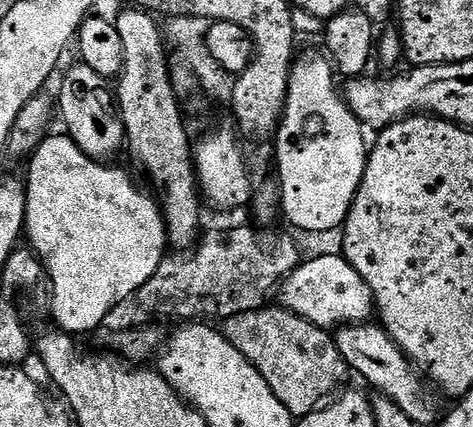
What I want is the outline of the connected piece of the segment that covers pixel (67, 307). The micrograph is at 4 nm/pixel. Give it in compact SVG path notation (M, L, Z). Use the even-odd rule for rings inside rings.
M60 134L60 136L44 135L43 139L35 145L30 153L29 161L31 165L27 168L25 183L27 186L27 218L25 221L25 236L29 241L39 261L43 264L43 271L46 279L51 280L51 312L55 315L55 320L60 329L68 334L75 332L91 332L118 304L123 304L127 299L134 297L157 274L157 266L161 266L164 256L169 252L169 241L167 238L167 223L163 220L163 209L159 207L158 199L150 191L142 192L137 185L131 181L131 176L127 172L122 172L119 168L110 168L112 165L107 162L90 160L83 151L71 141L70 136Z

